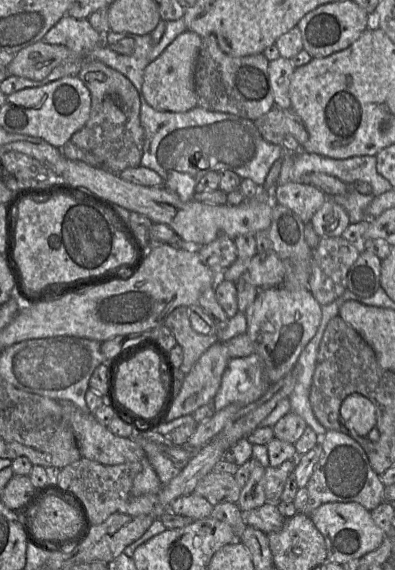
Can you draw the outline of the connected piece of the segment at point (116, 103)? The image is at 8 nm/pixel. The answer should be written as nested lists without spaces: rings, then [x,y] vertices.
[[[88,60],[79,71],[78,77],[91,93],[90,118],[80,130],[75,132],[70,142],[94,155],[102,166],[114,172],[121,173],[126,168],[141,165],[144,146],[144,129],[140,123],[140,98],[133,83],[119,71],[98,60]]]

